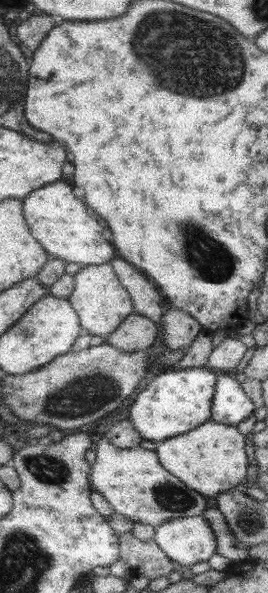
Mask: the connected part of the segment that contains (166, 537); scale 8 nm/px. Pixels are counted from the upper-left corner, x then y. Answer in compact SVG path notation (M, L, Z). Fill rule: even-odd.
M204 516L171 519L168 523L156 527L155 540L168 554L168 557L171 557L178 564L182 573L186 571L189 565L210 560L217 553L217 547L219 547L215 531Z

